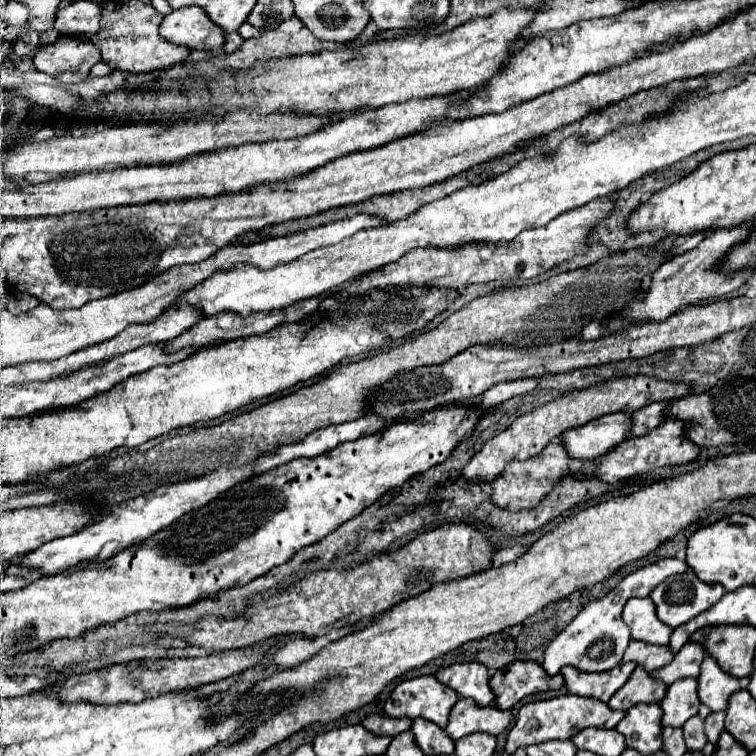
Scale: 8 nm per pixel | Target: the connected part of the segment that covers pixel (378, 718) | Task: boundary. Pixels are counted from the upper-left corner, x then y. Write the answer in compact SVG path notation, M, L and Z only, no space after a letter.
M368 715L362 725L372 731L374 735L388 735L388 737L394 737L402 731L408 731L410 725L412 725L412 719L408 717L400 717L400 719L392 719L392 717L386 717L386 715Z

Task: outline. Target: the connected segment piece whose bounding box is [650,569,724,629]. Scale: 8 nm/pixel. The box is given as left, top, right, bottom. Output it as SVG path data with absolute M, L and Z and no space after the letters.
M684 571L680 575L668 577L650 593L656 605L656 615L662 623L676 629L702 611L710 609L724 595L722 585L702 583L694 571Z

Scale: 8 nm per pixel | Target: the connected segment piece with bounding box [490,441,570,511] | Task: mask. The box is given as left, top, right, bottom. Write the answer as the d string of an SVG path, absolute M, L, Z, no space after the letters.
M554 441L538 457L532 457L530 461L516 461L514 465L508 465L506 473L502 473L502 477L496 477L490 483L492 485L490 499L498 507L508 509L508 511L534 509L568 475L568 461L570 461L570 455L568 455L564 443L562 441Z

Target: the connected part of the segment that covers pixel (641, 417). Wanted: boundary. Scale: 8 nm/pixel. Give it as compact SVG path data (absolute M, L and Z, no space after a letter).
M662 401L662 403L650 403L650 405L646 405L644 409L634 411L634 413L632 413L632 417L634 417L634 429L632 429L632 433L634 433L636 437L642 437L642 435L646 435L648 431L656 429L660 423L664 423L668 405L670 405L670 403L666 403L666 401Z

